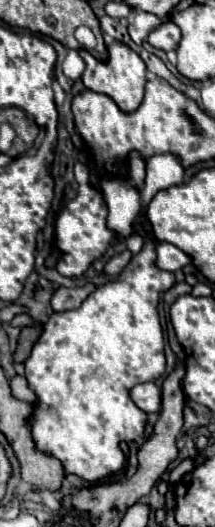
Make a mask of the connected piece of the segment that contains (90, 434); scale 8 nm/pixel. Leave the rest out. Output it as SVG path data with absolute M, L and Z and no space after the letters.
M147 240L143 250L135 254L119 274L117 282L99 286L77 310L55 312L43 324L43 332L25 362L25 376L31 390L37 394L31 428L37 448L59 458L67 472L73 472L87 482L107 480L121 473L126 462L119 442L139 442L147 420L147 414L131 402L129 390L139 382L157 380L165 372L165 342L157 306L161 288L171 288L175 276L173 272L159 270L155 266L155 258L155 244L153 240Z

